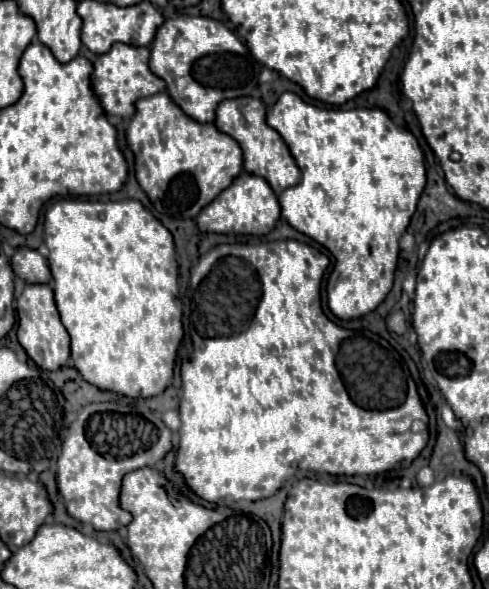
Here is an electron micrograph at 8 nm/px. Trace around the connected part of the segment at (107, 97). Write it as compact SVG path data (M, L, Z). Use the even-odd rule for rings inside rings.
M120 42L114 44L110 52L96 58L92 86L94 86L96 96L102 102L102 108L108 114L116 114L120 118L132 118L136 112L134 102L138 98L152 96L152 94L166 90L166 82L162 78L158 78L156 74L152 74L152 70L148 68L148 60L150 60L150 48L146 48L146 46L136 48L136 46L128 46L128 44L120 44Z

